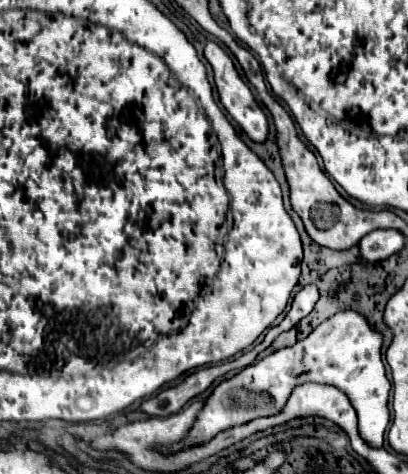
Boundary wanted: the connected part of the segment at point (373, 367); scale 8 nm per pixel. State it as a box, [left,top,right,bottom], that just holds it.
[162,311,390,451]

